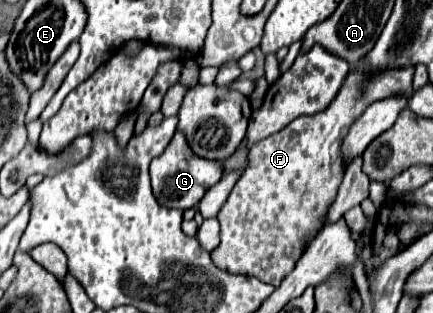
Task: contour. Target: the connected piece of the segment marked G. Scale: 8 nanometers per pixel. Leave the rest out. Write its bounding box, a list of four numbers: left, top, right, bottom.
[151,131,223,209]

